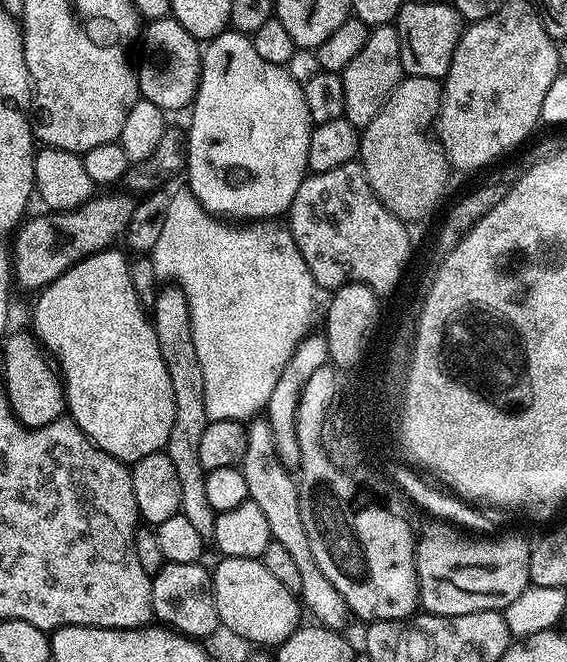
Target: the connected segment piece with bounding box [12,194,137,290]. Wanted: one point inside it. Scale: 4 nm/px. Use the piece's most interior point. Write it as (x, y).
(47, 246)

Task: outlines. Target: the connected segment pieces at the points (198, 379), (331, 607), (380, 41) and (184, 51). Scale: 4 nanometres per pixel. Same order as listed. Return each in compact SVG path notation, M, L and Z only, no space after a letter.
M164 286L156 293L156 306L150 319L156 325L158 350L162 350L162 362L166 362L166 374L170 374L170 386L174 389L174 426L170 426L170 438L166 449L174 471L178 474L178 486L182 486L180 512L196 527L198 534L211 537L216 512L206 498L206 473L198 458L198 442L202 442L202 430L206 430L209 418L206 414L206 386L202 382L202 362L198 362L198 350L194 350L194 334L188 303L180 289Z
M256 418L247 425L246 454L242 461L242 471L248 487L248 499L258 502L262 514L266 514L266 523L270 525L273 540L282 542L286 551L294 557L294 563L302 578L302 590L298 594L303 607L313 616L315 623L321 628L347 629L350 624L350 613L344 596L334 590L334 582L318 570L318 562L314 562L314 554L310 554L310 538L306 538L306 526L302 526L302 510L300 509L300 485L293 473L282 466L278 458L278 450L274 450L274 434L270 430L267 419Z
M383 24L371 29L366 38L366 46L346 66L346 70L340 73L342 78L342 90L346 93L346 106L343 119L352 123L355 128L363 130L367 124L374 122L374 118L382 110L382 106L388 101L388 95L400 85L404 79L404 67L402 66L402 42L398 42L398 30L392 24Z
M175 17L149 21L142 32L142 60L138 62L137 76L141 97L172 114L187 109L195 99L200 84L202 48Z

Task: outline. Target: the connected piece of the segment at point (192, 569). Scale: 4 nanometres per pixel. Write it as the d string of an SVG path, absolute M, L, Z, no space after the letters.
M167 562L158 570L158 574L152 577L152 614L161 625L180 631L193 638L205 638L215 628L221 627L218 618L218 606L214 602L214 590L212 589L211 571L203 563L199 564L169 564Z

